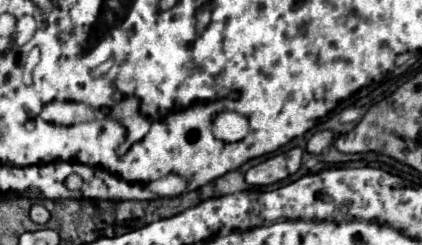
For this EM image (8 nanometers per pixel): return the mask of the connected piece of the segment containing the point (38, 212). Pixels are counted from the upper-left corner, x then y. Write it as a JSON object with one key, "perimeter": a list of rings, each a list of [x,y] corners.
{"perimeter":[[[34,204],[32,210],[30,210],[30,218],[32,218],[32,222],[36,222],[36,224],[46,224],[46,222],[50,220],[50,212],[48,212],[44,206]]]}

